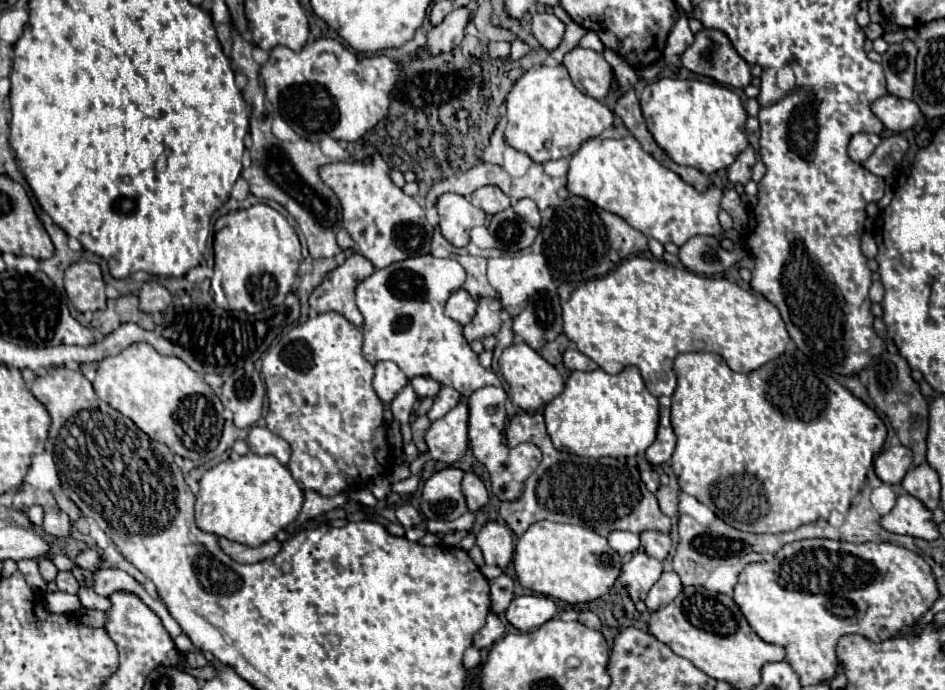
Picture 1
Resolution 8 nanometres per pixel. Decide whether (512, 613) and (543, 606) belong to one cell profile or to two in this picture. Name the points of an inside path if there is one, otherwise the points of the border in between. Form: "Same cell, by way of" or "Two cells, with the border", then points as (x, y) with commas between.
Same cell, by way of (513, 614)

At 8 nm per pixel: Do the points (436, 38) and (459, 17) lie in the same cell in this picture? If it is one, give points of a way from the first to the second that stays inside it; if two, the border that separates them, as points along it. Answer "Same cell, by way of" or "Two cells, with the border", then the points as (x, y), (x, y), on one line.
Same cell, by way of (440, 42)

